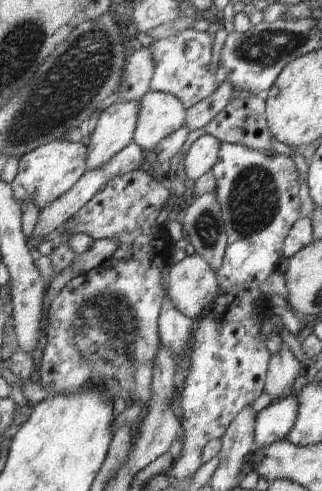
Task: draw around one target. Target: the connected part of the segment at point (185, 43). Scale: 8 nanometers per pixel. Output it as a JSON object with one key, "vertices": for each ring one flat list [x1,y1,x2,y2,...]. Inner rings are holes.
{"vertices":[[185,30,177,35,161,40,146,41,152,50,151,67,155,69,150,90,153,92,165,92,174,95,181,101,183,107,188,110,192,105,213,95,219,87,213,73,209,73,209,65,213,59,214,35,208,32]]}

